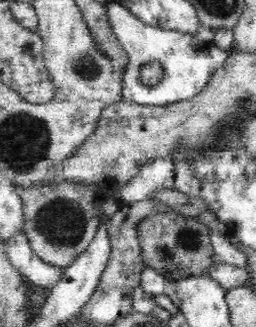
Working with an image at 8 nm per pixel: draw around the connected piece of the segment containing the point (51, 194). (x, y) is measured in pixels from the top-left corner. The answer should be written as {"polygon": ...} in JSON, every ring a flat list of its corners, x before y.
{"polygon":[[62,181,57,186,41,186,20,190,22,199,22,207,24,212,24,233,29,239,29,244,33,252,47,264,65,268,87,247,91,241,95,239,95,234,99,230,99,225,104,221,104,212,101,206,101,197,96,193,97,188,83,183,75,183,75,181]]}

